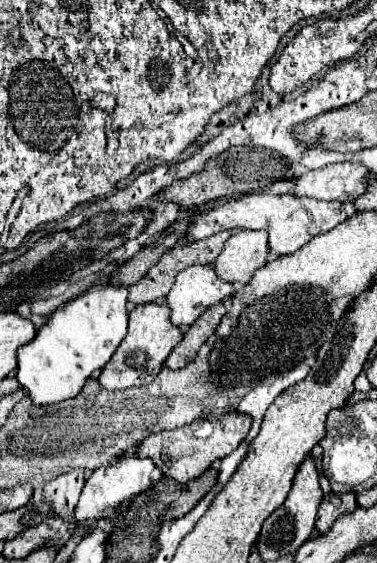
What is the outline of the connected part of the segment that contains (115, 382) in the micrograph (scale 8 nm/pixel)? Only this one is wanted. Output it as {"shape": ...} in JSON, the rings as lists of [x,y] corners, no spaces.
{"shape":[[[141,304],[129,314],[129,332],[125,340],[115,350],[111,362],[103,368],[99,376],[99,384],[107,390],[121,390],[131,386],[143,386],[153,382],[153,378],[161,372],[163,362],[171,354],[173,346],[181,342],[183,332],[171,324],[169,306],[167,304]]]}

